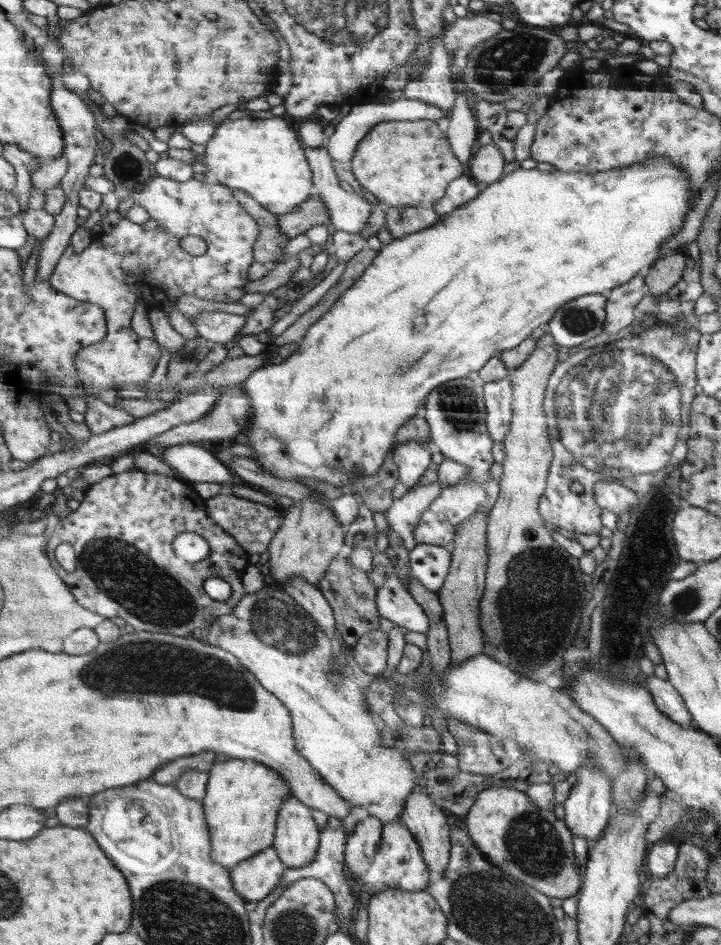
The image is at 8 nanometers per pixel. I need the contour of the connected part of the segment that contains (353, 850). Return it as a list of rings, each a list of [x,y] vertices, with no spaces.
[[[368,815],[358,822],[345,844],[346,874],[358,896],[364,884],[371,896],[384,889],[419,891],[428,886],[428,866],[415,836],[402,821],[384,825],[375,816]]]

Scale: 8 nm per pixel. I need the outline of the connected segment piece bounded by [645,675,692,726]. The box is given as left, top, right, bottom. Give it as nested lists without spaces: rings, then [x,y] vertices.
[[[646,676],[646,687],[651,691],[655,705],[674,722],[680,725],[692,725],[690,711],[678,691],[666,680],[655,676]]]

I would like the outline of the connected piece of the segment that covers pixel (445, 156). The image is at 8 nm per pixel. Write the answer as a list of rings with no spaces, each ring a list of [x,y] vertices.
[[[430,119],[418,120],[389,120],[379,122],[371,128],[353,154],[348,168],[351,169],[360,186],[370,191],[385,207],[415,207],[431,206],[444,196],[446,187],[452,180],[464,172],[464,164],[459,161],[456,154],[450,150],[446,134],[438,130],[436,121]]]

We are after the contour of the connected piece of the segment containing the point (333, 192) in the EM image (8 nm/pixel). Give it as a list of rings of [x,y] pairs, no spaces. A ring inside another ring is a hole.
[[[324,140],[324,145],[316,149],[308,149],[307,151],[308,162],[312,165],[312,170],[315,171],[315,188],[312,189],[312,196],[321,197],[329,214],[329,224],[332,224],[337,231],[360,233],[367,224],[373,207],[367,200],[364,200],[364,198],[357,195],[354,191],[345,191],[340,187],[337,174],[334,172],[333,167],[336,162],[328,154],[327,150],[327,140]]]

